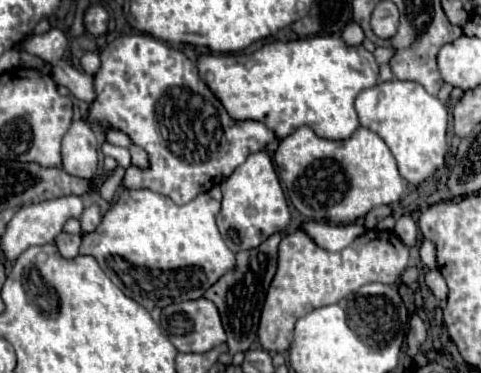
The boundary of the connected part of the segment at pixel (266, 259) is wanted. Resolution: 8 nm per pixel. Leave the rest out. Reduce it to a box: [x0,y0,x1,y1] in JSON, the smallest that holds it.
[204,235,280,355]

